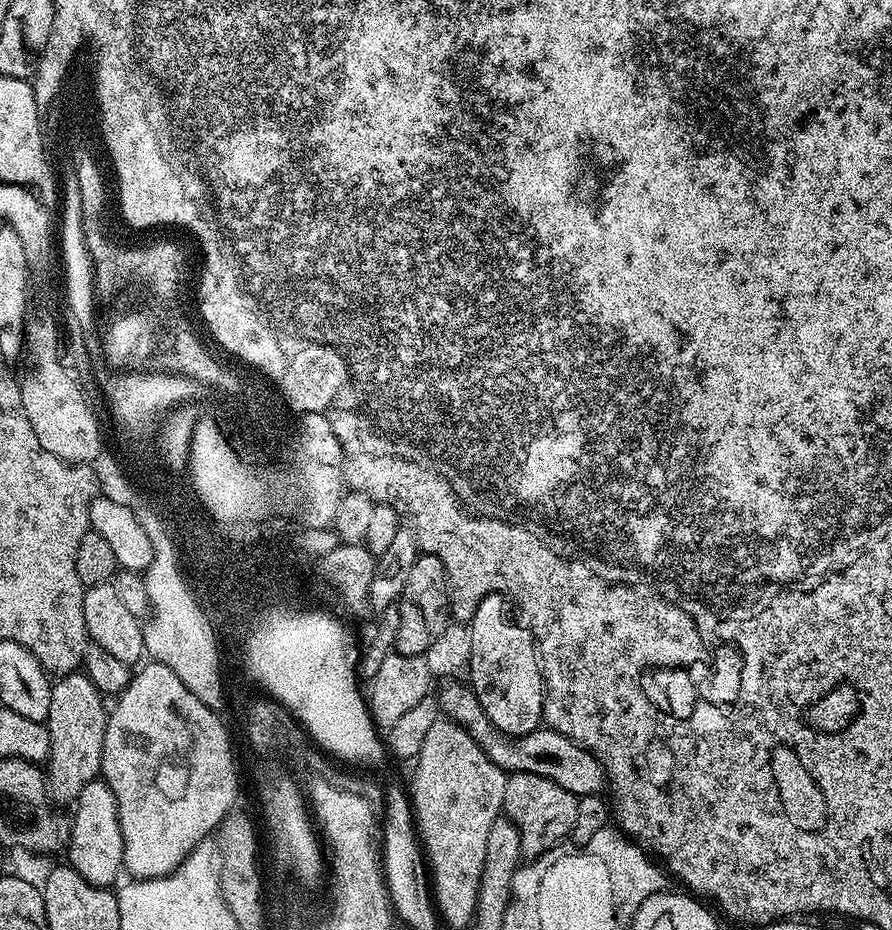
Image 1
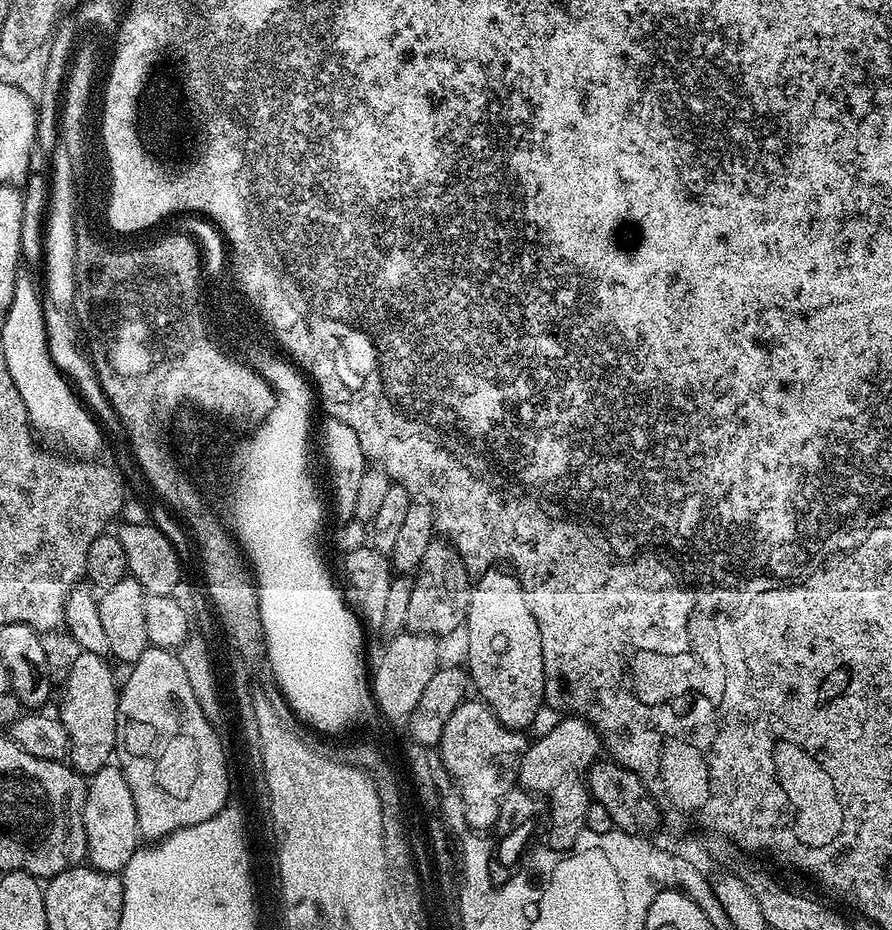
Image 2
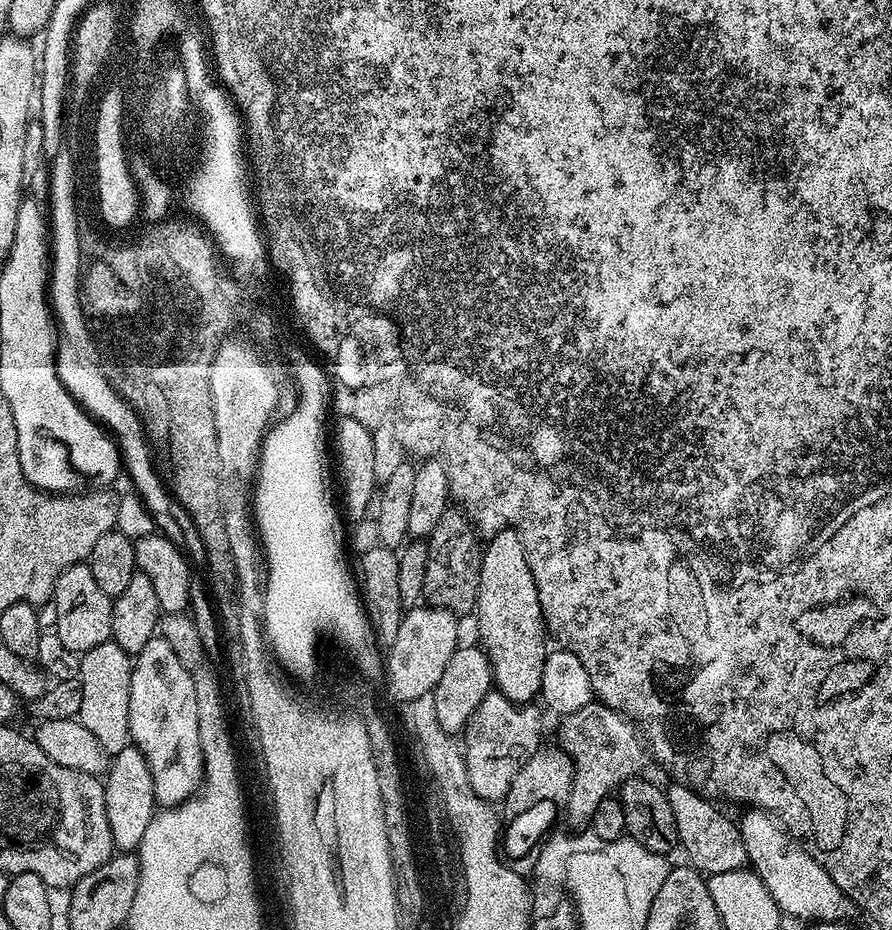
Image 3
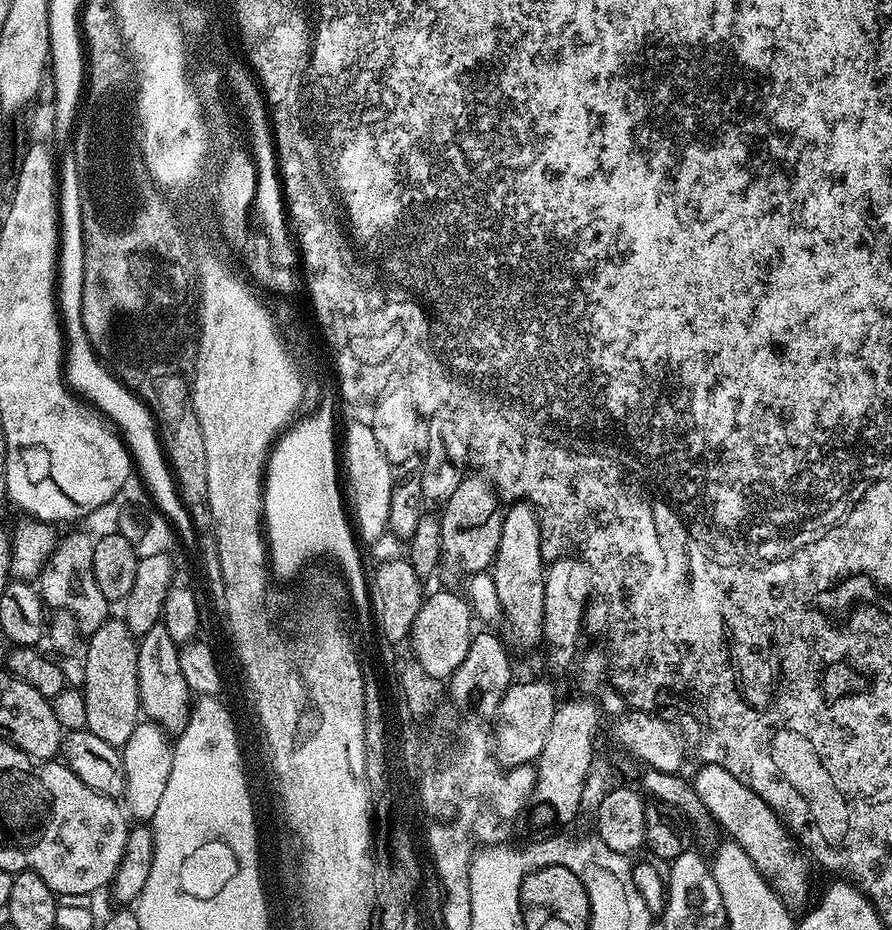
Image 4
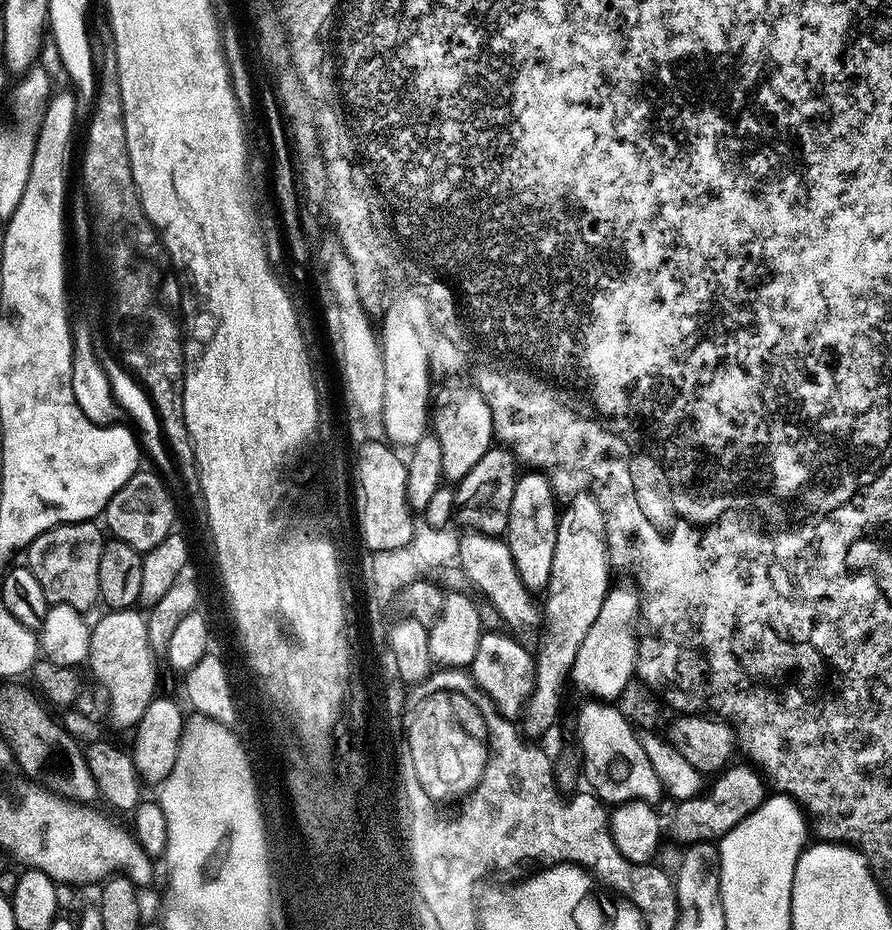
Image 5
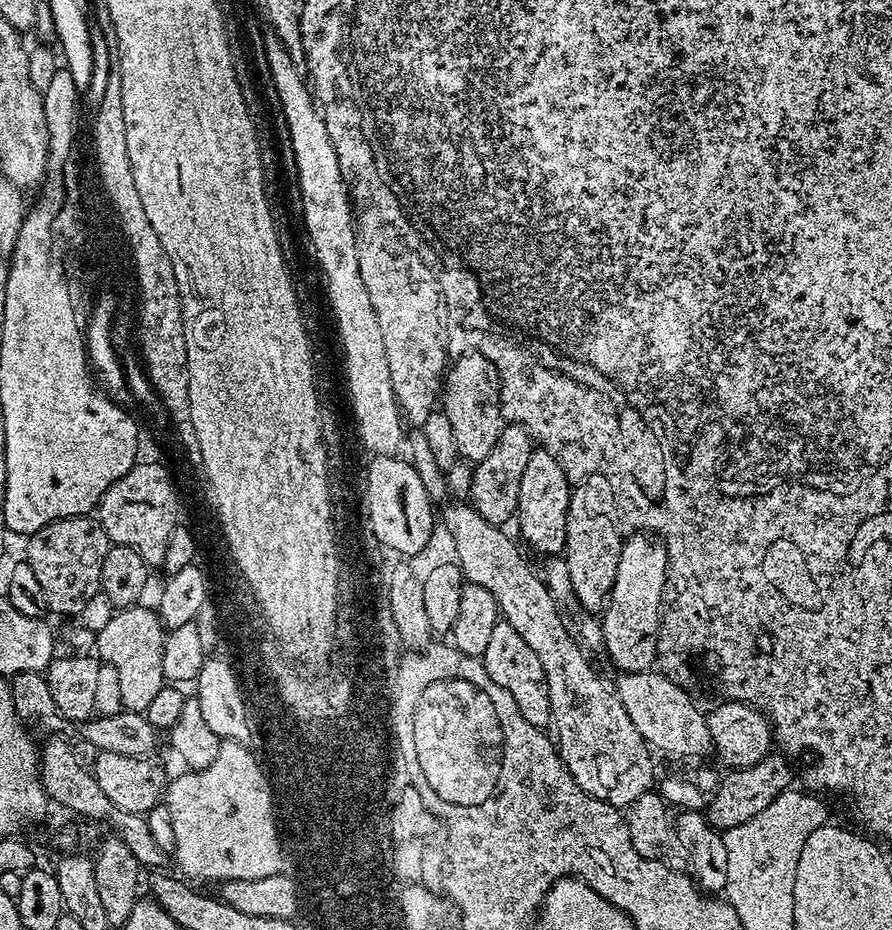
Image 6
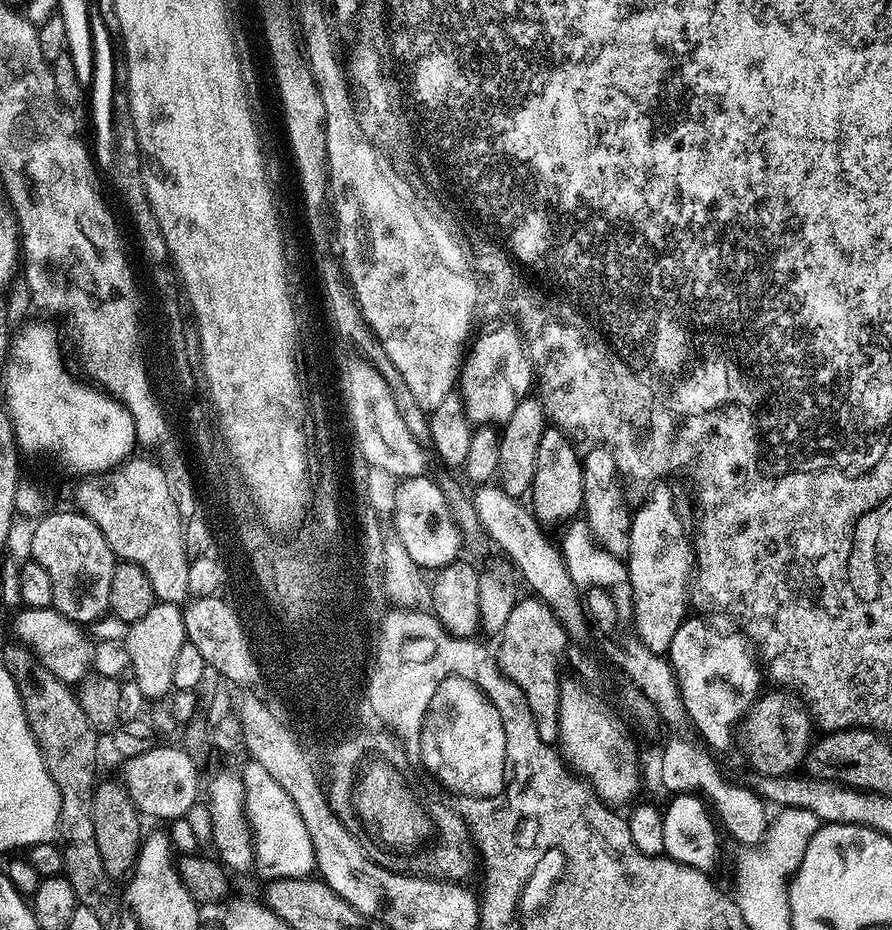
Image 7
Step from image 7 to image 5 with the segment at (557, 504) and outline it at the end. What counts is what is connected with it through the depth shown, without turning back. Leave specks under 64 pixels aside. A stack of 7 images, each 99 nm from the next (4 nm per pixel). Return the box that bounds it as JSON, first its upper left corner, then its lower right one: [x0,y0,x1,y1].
[506,470,558,594]

